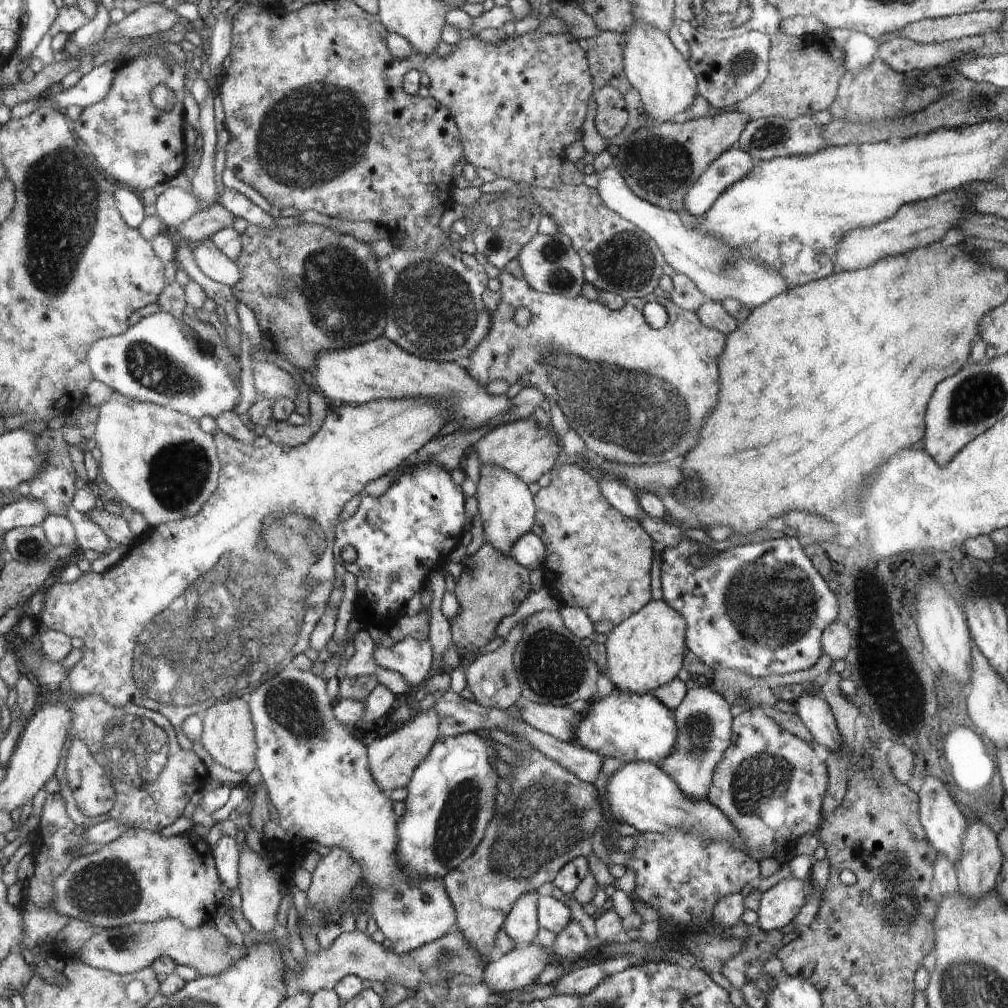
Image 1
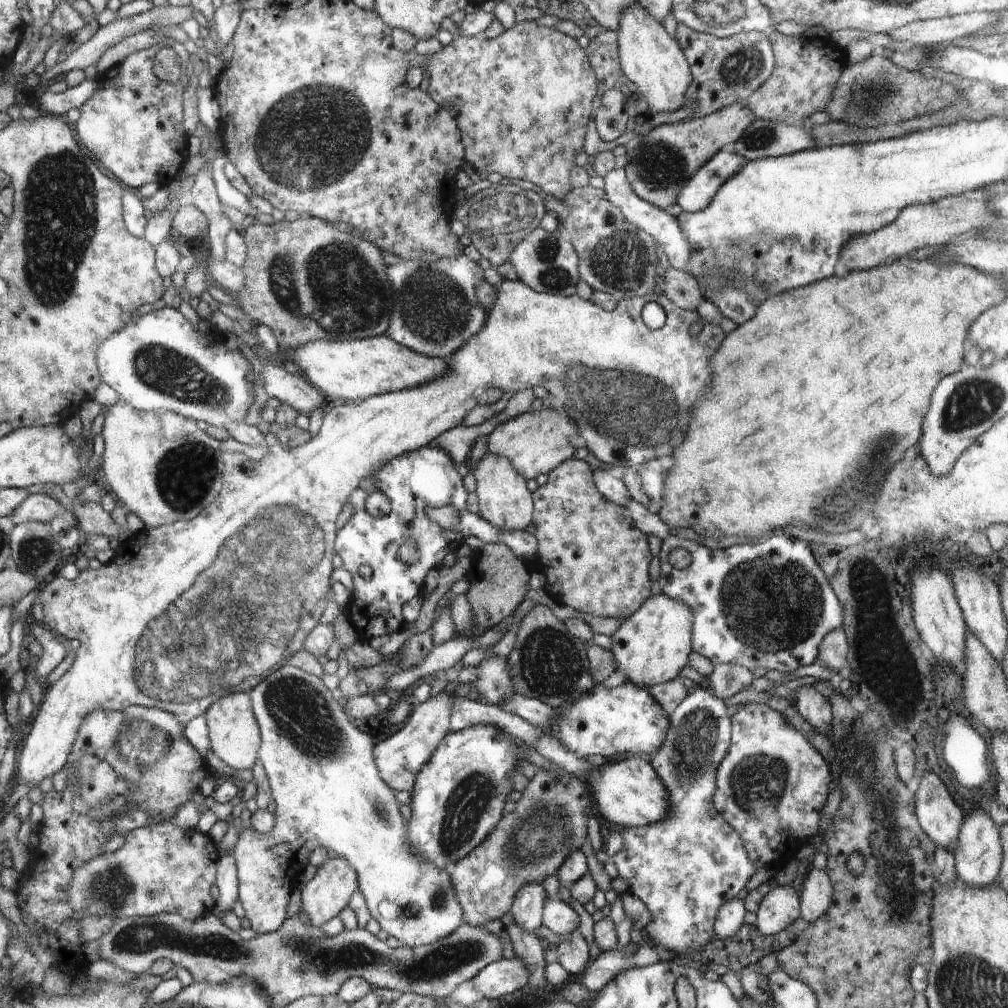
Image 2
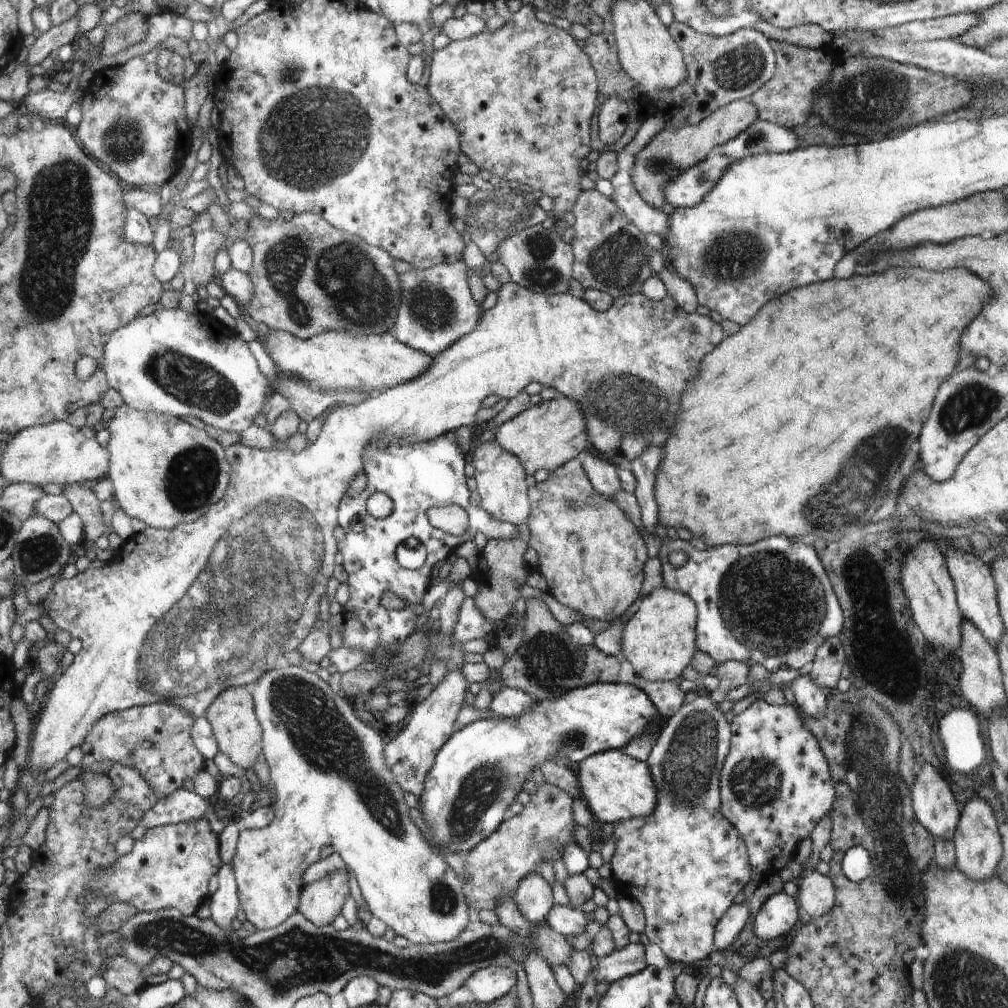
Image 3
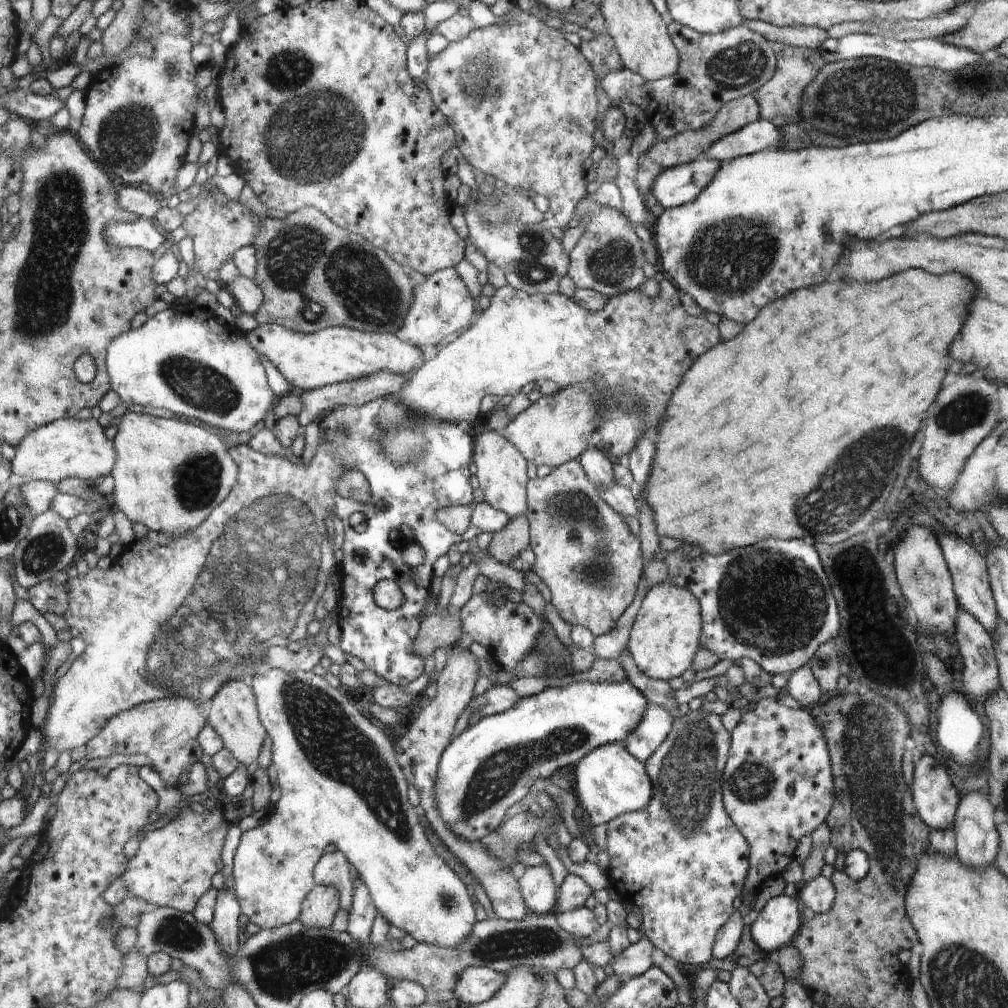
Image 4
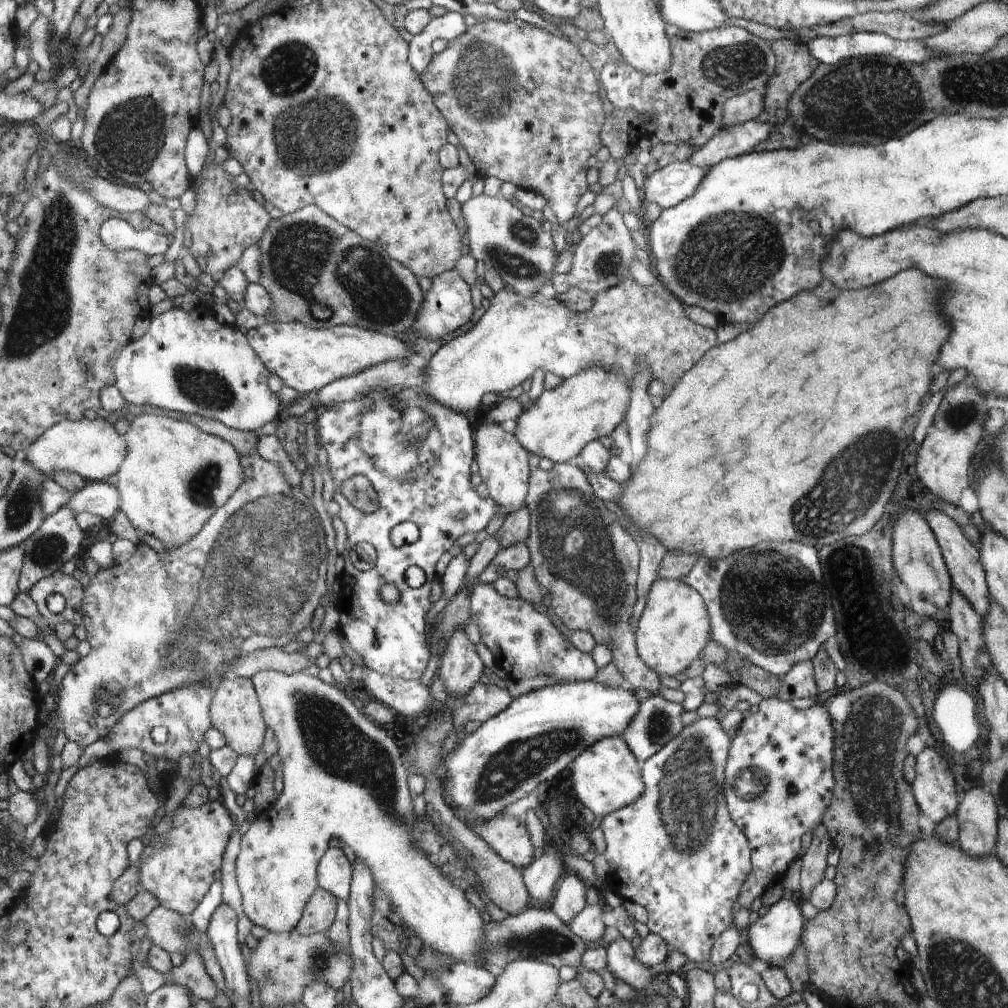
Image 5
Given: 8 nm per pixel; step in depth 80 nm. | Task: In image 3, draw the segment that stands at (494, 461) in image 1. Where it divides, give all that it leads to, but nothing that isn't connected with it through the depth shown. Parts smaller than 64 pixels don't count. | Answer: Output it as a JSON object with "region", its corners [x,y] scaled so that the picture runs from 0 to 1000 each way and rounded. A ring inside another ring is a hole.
{"region":[[[560,393],[546,399],[538,398],[520,407],[514,414],[494,424],[491,433],[491,438],[512,451],[519,458],[524,470],[529,471],[535,465],[546,468],[553,466],[575,450],[579,450],[583,436],[583,423],[579,419],[579,411],[575,409],[575,401]]]}

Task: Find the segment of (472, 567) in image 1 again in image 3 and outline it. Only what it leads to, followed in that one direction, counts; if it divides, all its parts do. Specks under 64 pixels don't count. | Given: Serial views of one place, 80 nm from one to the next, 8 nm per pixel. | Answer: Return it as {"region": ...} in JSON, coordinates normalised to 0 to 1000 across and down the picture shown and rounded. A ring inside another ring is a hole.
{"region":[[[520,518],[514,521],[511,532],[506,535],[489,535],[484,537],[477,547],[479,554],[484,559],[483,564],[472,566],[468,571],[475,577],[475,587],[471,593],[473,601],[477,603],[484,614],[496,616],[510,607],[511,598],[517,592],[515,582],[522,579],[525,564],[520,559],[520,554],[525,543],[527,524]]]}

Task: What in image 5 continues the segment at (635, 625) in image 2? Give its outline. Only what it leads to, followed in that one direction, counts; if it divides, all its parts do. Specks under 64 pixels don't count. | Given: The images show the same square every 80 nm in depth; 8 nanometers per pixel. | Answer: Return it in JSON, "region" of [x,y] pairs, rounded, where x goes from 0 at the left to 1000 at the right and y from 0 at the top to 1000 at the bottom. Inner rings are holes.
{"region":[[[652,573],[634,613],[631,645],[637,657],[651,669],[671,671],[692,653],[705,634],[705,617],[698,594],[683,578],[673,577],[673,574]]]}

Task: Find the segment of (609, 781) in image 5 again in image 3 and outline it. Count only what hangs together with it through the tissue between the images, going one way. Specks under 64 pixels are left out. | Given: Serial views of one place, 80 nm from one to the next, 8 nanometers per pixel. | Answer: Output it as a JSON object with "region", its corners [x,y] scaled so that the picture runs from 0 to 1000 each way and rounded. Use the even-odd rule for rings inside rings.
{"region":[[[617,743],[601,744],[576,755],[573,768],[577,793],[587,806],[589,814],[609,818],[623,812],[641,812],[650,807],[654,784],[645,761],[641,756],[627,753]]]}

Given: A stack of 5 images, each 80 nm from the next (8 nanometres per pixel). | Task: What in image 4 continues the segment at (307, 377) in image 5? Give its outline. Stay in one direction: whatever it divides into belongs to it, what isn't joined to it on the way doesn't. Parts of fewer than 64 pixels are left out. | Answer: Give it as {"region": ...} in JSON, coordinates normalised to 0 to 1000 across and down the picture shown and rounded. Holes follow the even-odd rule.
{"region":[[[260,321],[254,327],[245,330],[245,336],[258,351],[262,351],[280,370],[291,388],[300,389],[317,386],[337,379],[347,379],[371,374],[372,371],[389,369],[389,371],[405,371],[416,362],[420,353],[419,347],[411,342],[399,339],[391,330],[365,330],[349,327],[344,324],[324,324],[310,331],[300,331],[294,327],[286,327],[278,321]]]}

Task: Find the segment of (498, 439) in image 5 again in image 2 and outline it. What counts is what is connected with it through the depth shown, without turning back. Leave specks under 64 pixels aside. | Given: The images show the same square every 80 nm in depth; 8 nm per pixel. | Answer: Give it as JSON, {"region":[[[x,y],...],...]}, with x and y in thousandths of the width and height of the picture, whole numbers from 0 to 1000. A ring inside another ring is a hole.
{"region":[[[482,449],[468,467],[472,475],[472,492],[476,500],[476,512],[496,526],[518,527],[528,516],[528,494],[522,484],[522,476],[511,466],[504,454]]]}

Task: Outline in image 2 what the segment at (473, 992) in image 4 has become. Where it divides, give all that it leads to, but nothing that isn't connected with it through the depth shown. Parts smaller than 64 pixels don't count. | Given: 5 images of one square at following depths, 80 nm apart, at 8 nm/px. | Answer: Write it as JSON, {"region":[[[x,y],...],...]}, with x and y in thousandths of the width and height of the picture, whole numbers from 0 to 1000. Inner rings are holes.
{"region":[[[518,950],[497,951],[488,954],[467,972],[478,989],[495,992],[502,986],[518,983],[527,972],[527,960]]]}

